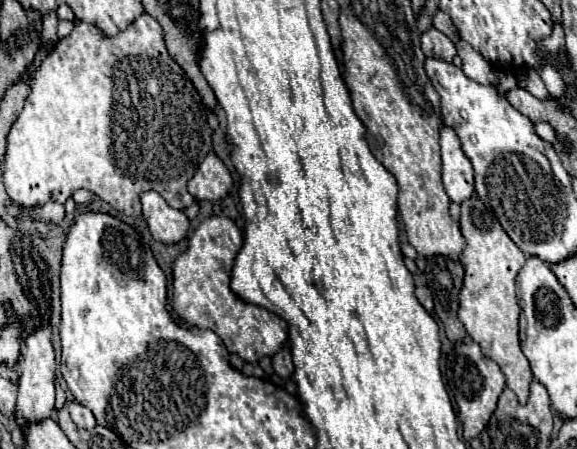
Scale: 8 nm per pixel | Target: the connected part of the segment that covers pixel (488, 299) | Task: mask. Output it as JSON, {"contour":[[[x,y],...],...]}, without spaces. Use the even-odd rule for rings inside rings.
{"contour":[[[473,193],[465,203],[461,203],[461,233],[465,237],[463,249],[463,289],[459,293],[459,319],[467,329],[467,335],[479,343],[485,357],[493,359],[503,375],[507,377],[507,387],[515,391],[521,405],[529,399],[529,385],[533,381],[533,373],[529,369],[529,361],[521,351],[519,343],[519,301],[515,295],[515,277],[519,269],[525,265],[523,251],[509,239],[503,227],[497,223],[497,217],[479,201]]]}

